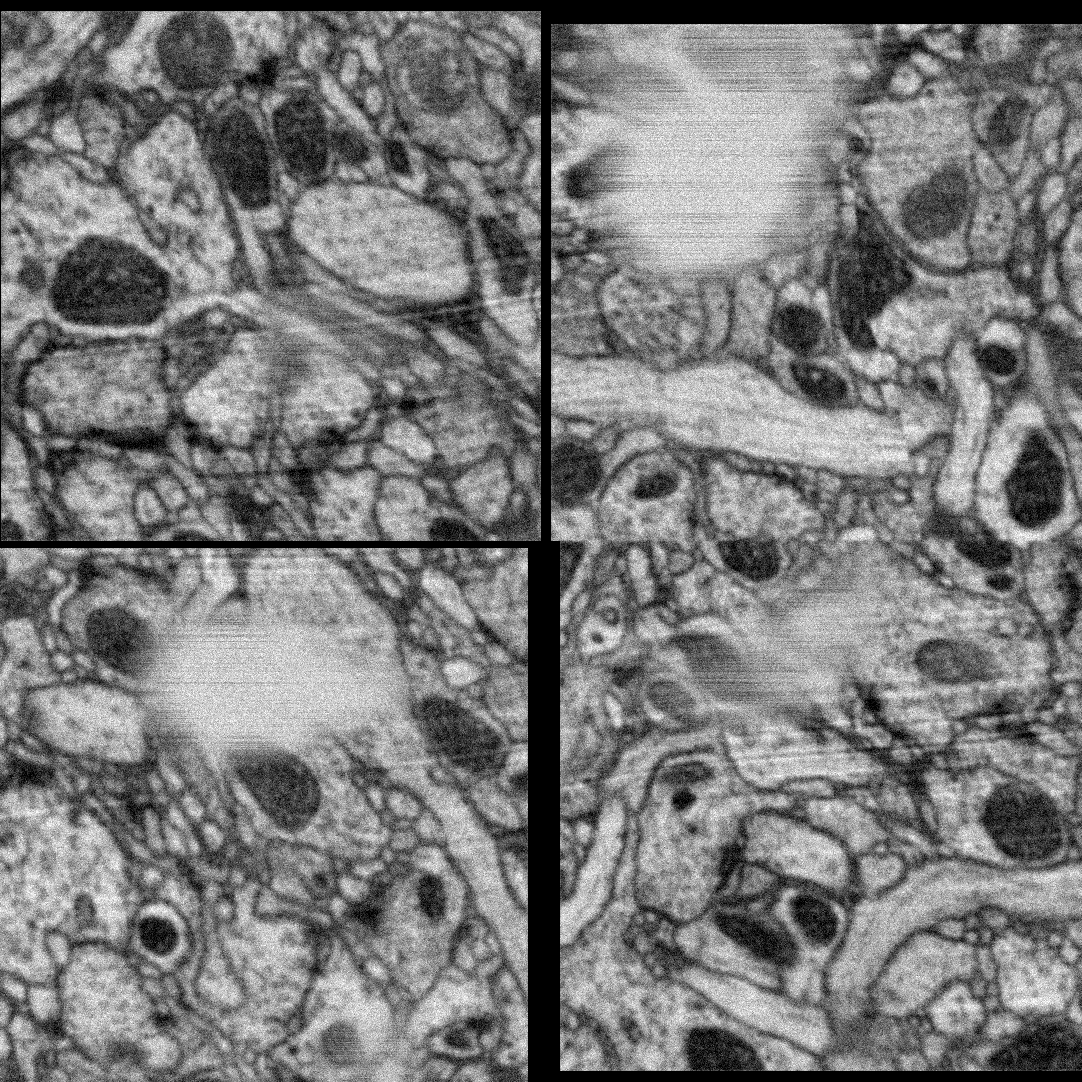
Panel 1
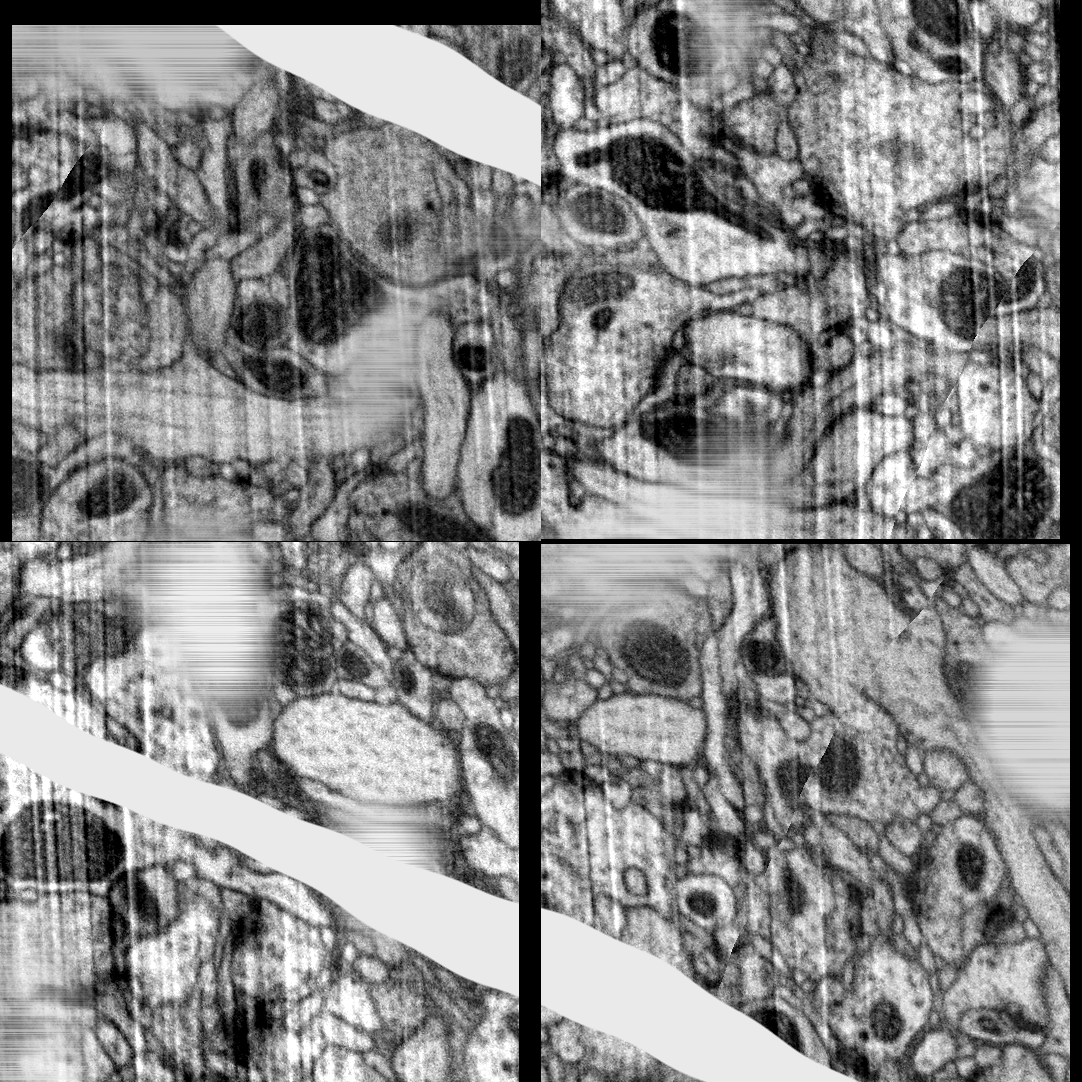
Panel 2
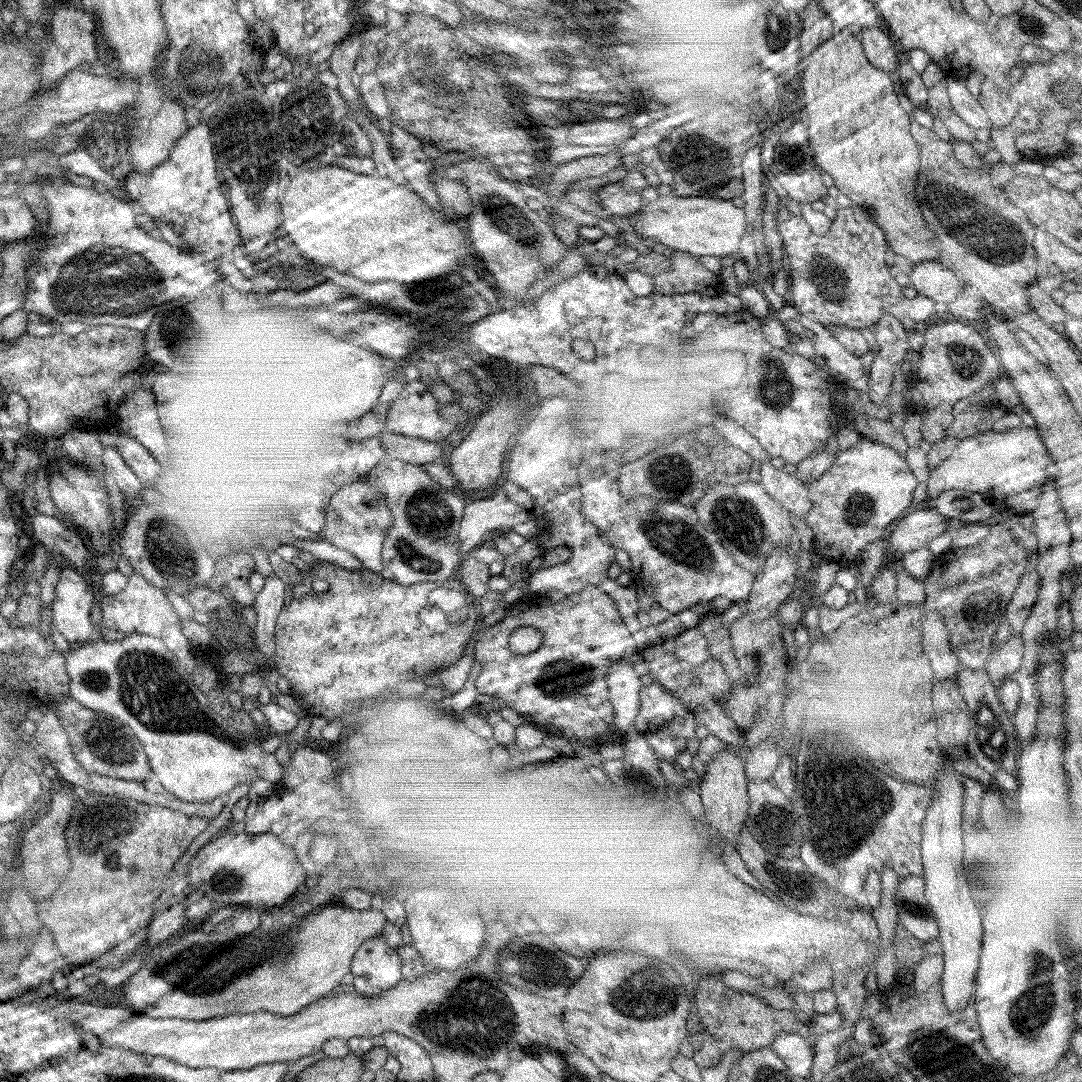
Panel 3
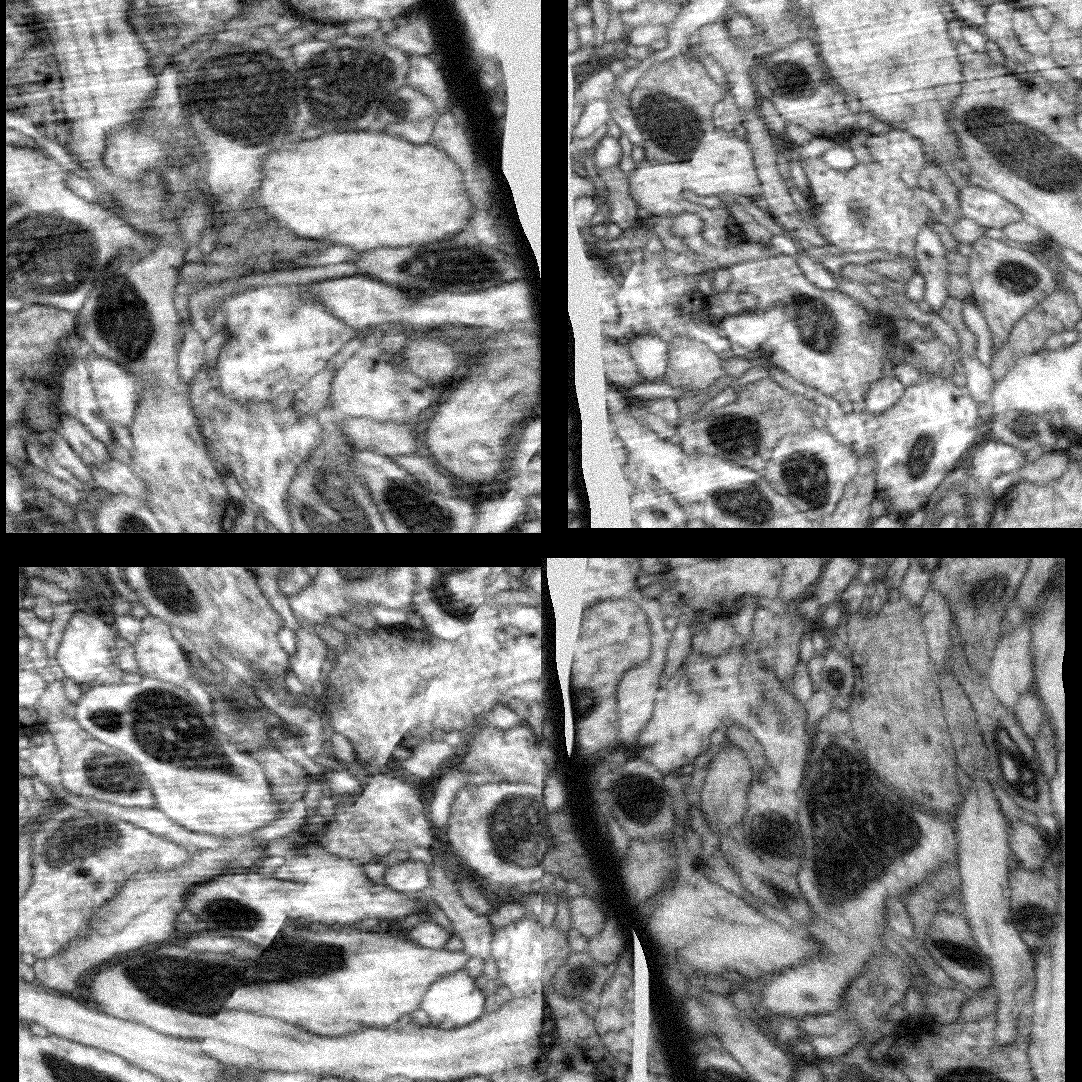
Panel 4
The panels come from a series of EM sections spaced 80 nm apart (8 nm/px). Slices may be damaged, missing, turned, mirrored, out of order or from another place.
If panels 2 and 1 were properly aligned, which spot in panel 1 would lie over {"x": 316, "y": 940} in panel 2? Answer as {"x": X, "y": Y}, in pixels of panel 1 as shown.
{"x": 363, "y": 377}

